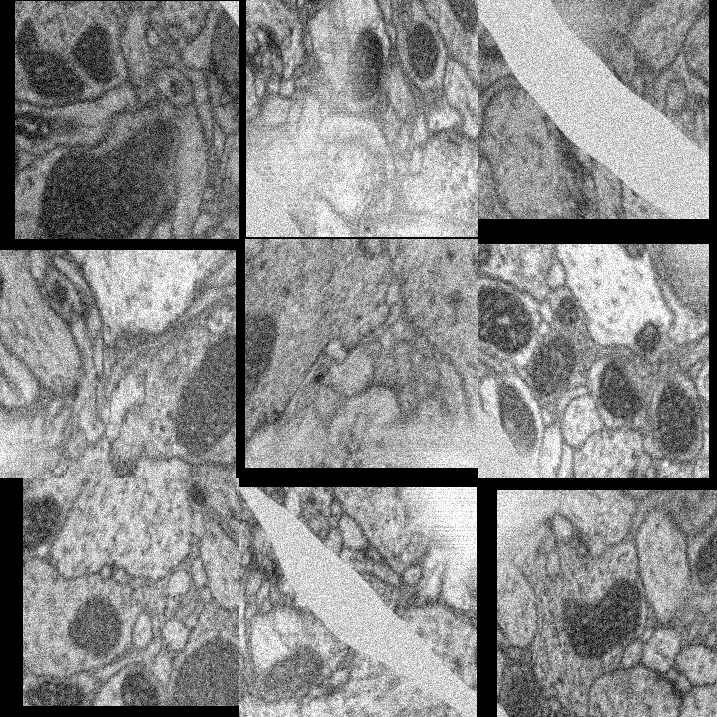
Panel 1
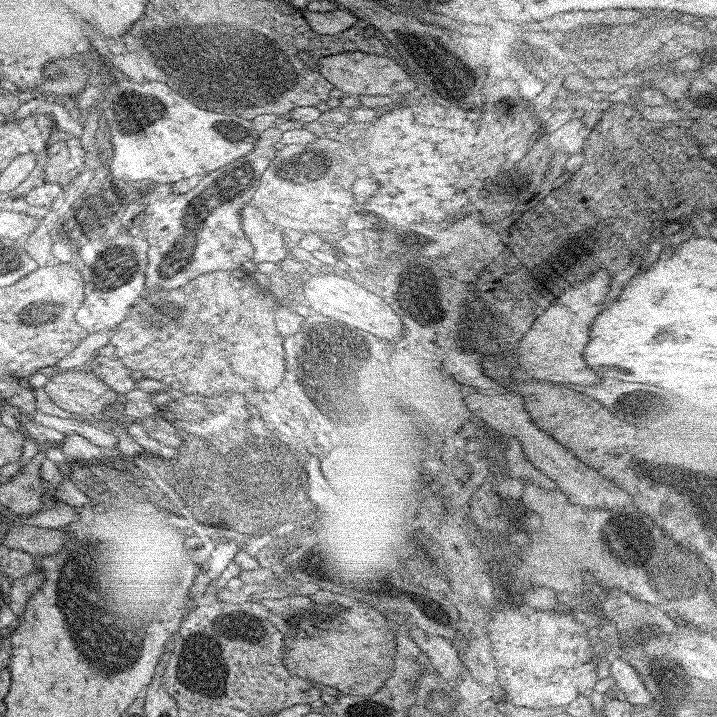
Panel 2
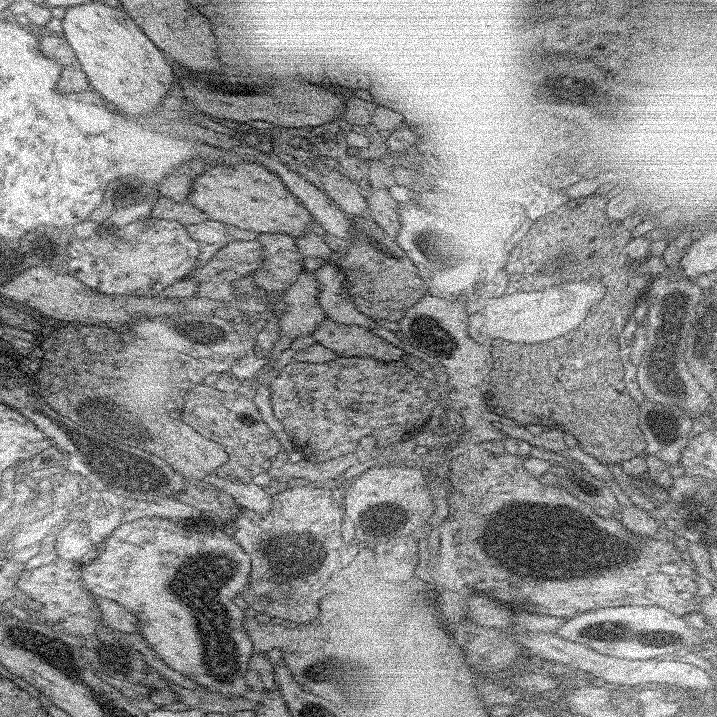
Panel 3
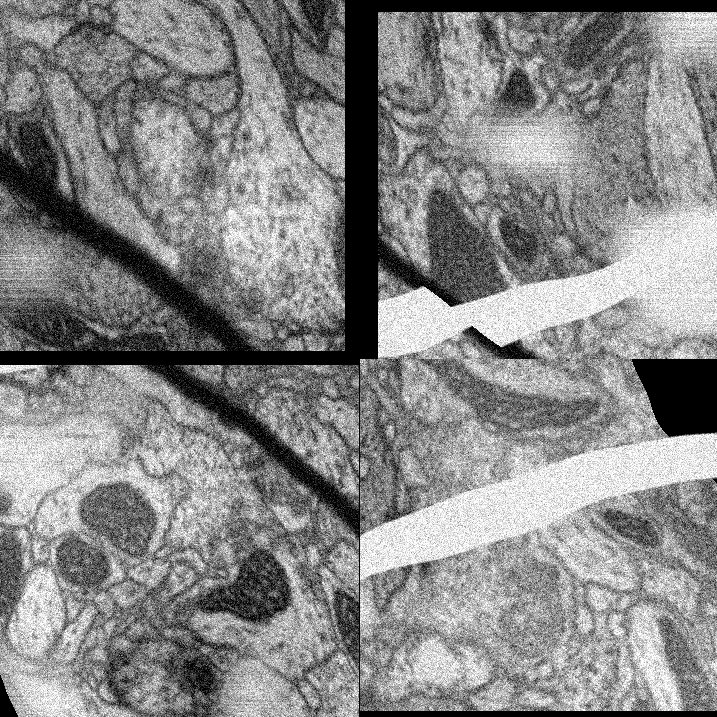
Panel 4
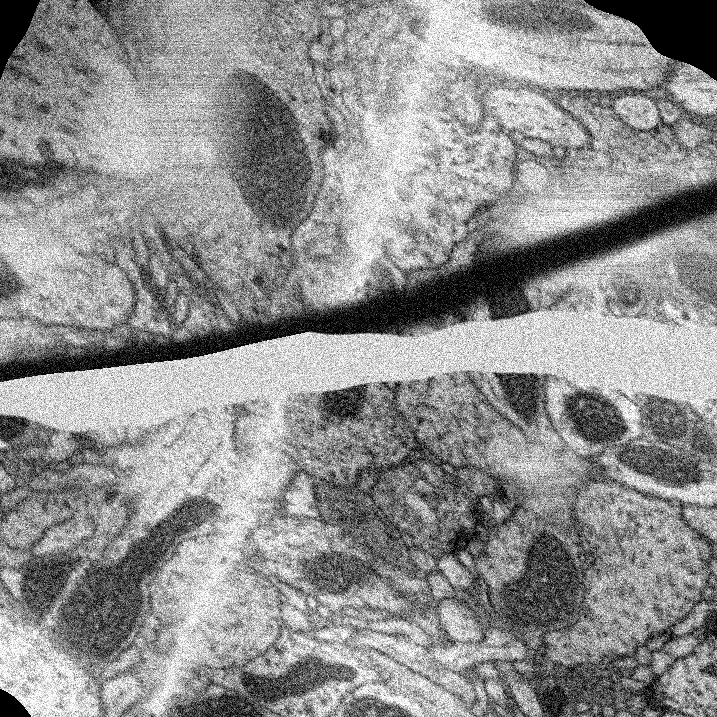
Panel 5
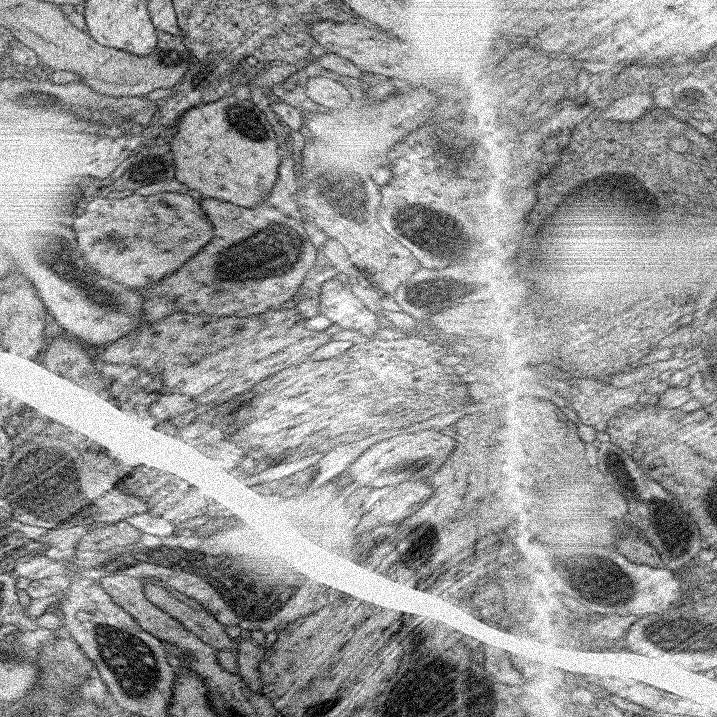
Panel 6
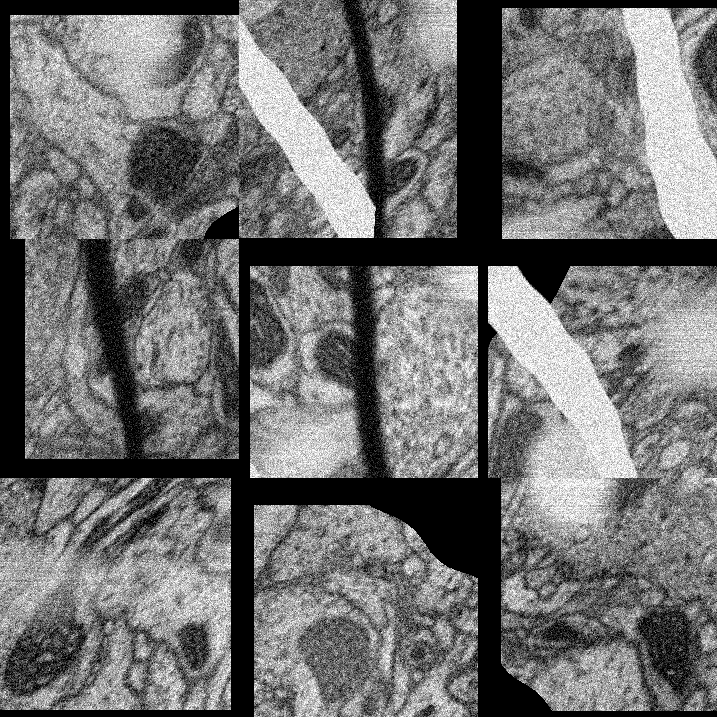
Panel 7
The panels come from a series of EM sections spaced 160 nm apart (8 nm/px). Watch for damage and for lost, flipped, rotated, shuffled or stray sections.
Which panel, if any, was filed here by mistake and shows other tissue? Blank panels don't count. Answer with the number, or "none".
none

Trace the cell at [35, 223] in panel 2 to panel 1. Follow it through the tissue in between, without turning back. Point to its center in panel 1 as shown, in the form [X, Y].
[551, 445]

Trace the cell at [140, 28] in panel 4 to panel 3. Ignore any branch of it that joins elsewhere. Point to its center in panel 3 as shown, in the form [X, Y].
[243, 193]

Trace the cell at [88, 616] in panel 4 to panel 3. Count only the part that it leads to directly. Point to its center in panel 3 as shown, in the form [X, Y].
[273, 711]

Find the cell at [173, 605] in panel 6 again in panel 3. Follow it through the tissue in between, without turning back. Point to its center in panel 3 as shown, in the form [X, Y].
[344, 654]

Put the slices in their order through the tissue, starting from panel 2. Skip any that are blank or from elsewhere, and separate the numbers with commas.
2, 1, 5, 6, 7, 3, 4

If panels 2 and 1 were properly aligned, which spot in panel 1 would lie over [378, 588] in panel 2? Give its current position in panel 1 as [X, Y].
[629, 48]

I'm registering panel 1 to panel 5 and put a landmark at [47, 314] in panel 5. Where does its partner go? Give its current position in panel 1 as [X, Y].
[450, 34]

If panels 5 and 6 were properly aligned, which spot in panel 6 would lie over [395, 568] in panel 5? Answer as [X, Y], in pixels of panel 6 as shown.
[188, 545]

